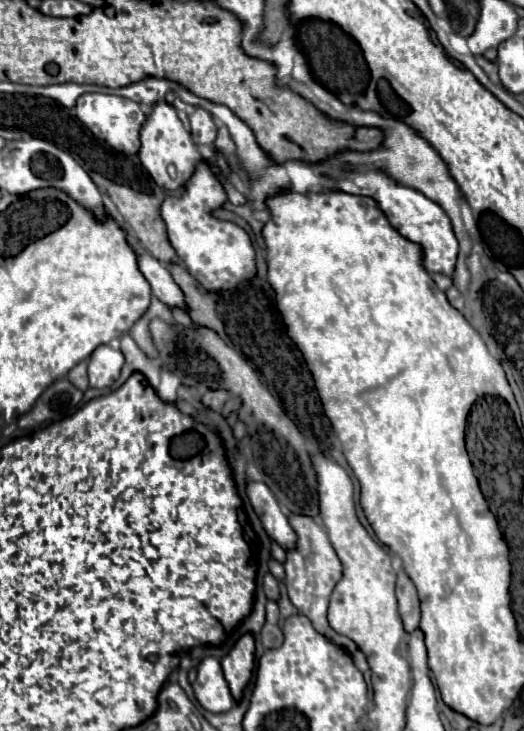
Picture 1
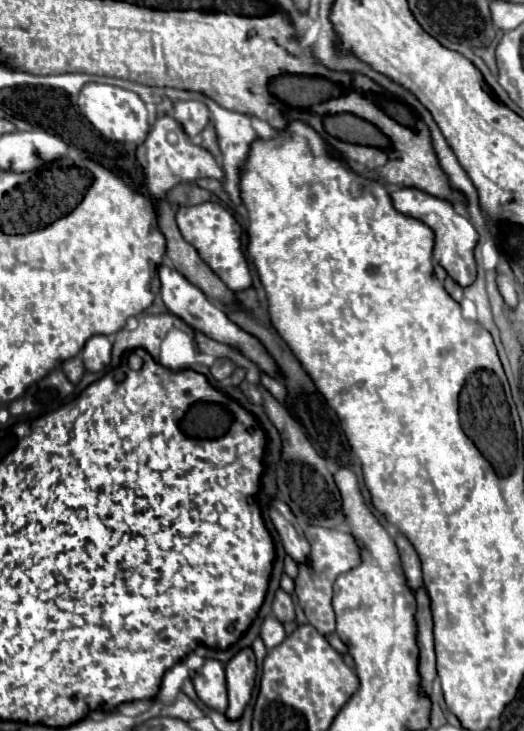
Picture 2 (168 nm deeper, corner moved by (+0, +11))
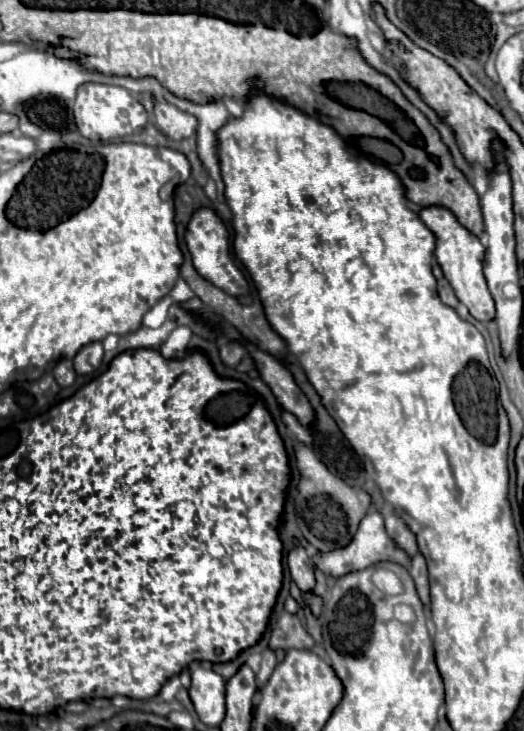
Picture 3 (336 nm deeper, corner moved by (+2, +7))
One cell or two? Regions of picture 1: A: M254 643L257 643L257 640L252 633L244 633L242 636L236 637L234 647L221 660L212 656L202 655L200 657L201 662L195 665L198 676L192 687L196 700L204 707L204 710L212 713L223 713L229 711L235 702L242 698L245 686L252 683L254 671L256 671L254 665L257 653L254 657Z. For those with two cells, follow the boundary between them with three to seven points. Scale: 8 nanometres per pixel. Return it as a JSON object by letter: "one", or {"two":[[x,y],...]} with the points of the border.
{"A":{"two":[[220,660],[223,677],[235,701]]}}

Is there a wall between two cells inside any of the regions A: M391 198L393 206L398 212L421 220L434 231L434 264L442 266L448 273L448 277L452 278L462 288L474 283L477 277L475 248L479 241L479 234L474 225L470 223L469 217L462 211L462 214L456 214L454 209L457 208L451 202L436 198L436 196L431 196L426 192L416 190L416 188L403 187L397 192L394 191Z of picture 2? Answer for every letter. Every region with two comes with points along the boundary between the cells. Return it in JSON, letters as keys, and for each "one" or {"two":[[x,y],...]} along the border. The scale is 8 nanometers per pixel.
{"A":"one"}

